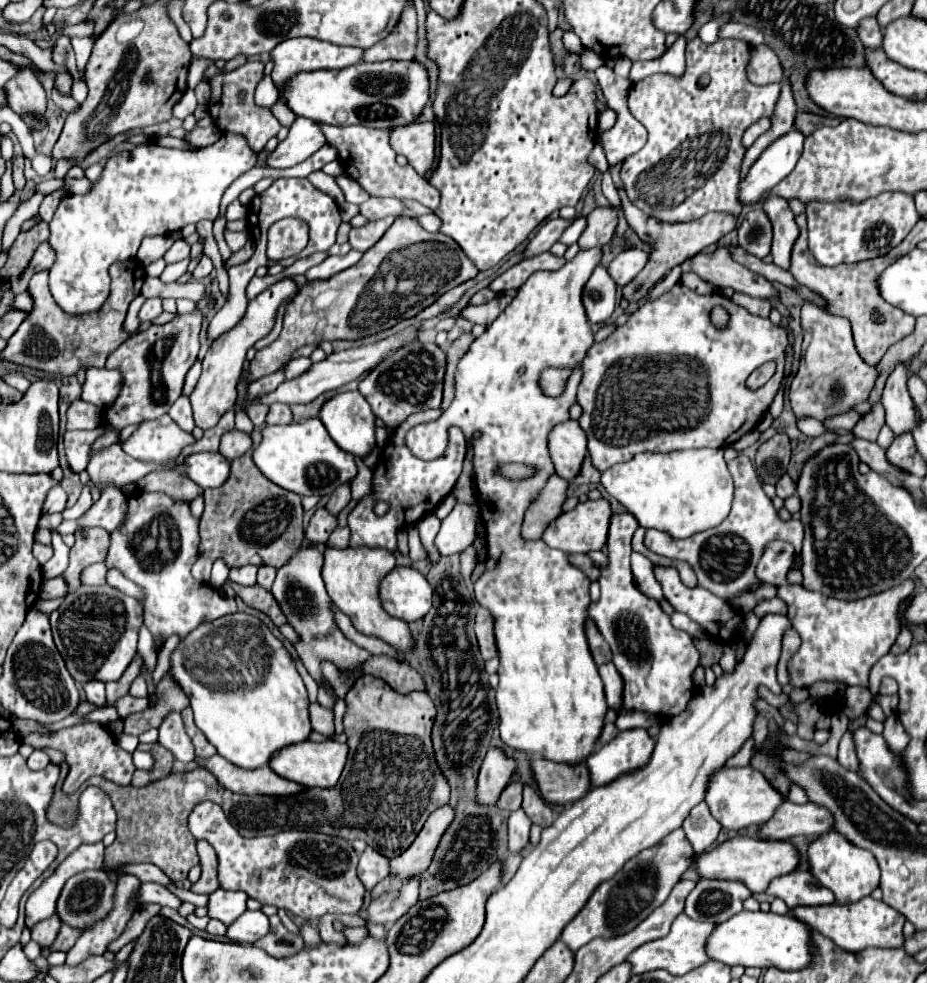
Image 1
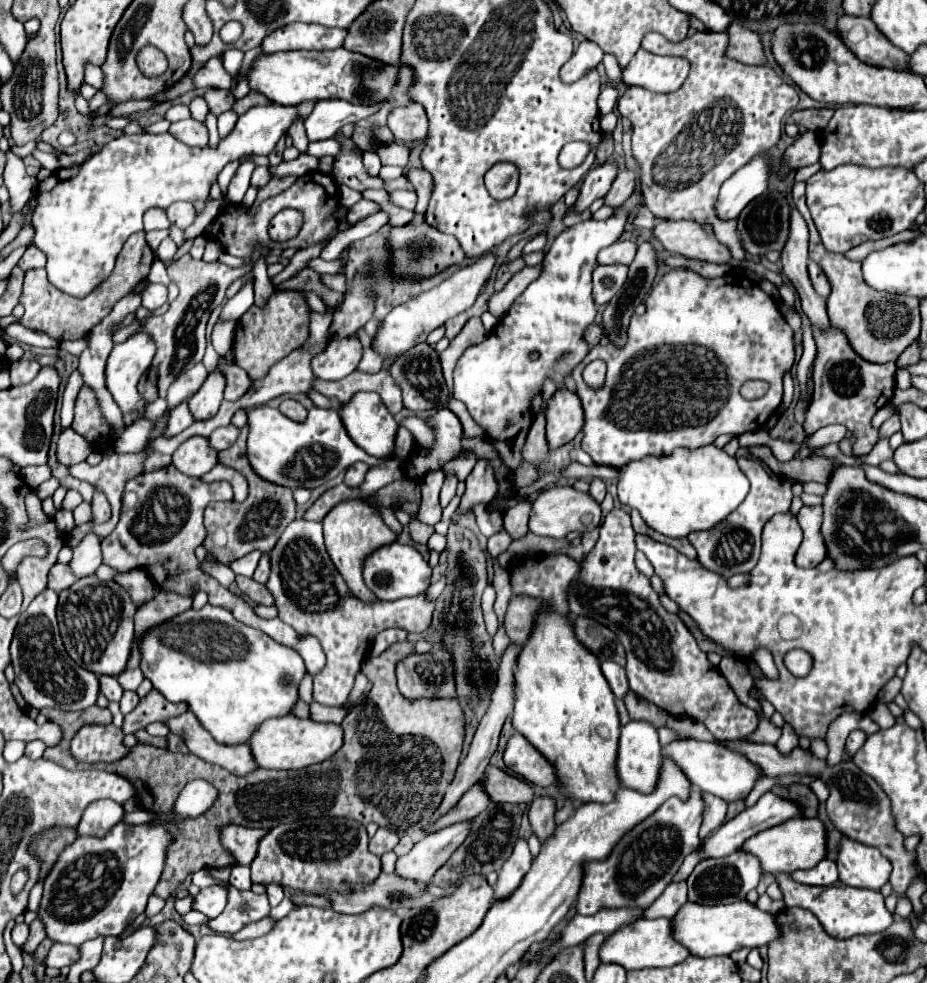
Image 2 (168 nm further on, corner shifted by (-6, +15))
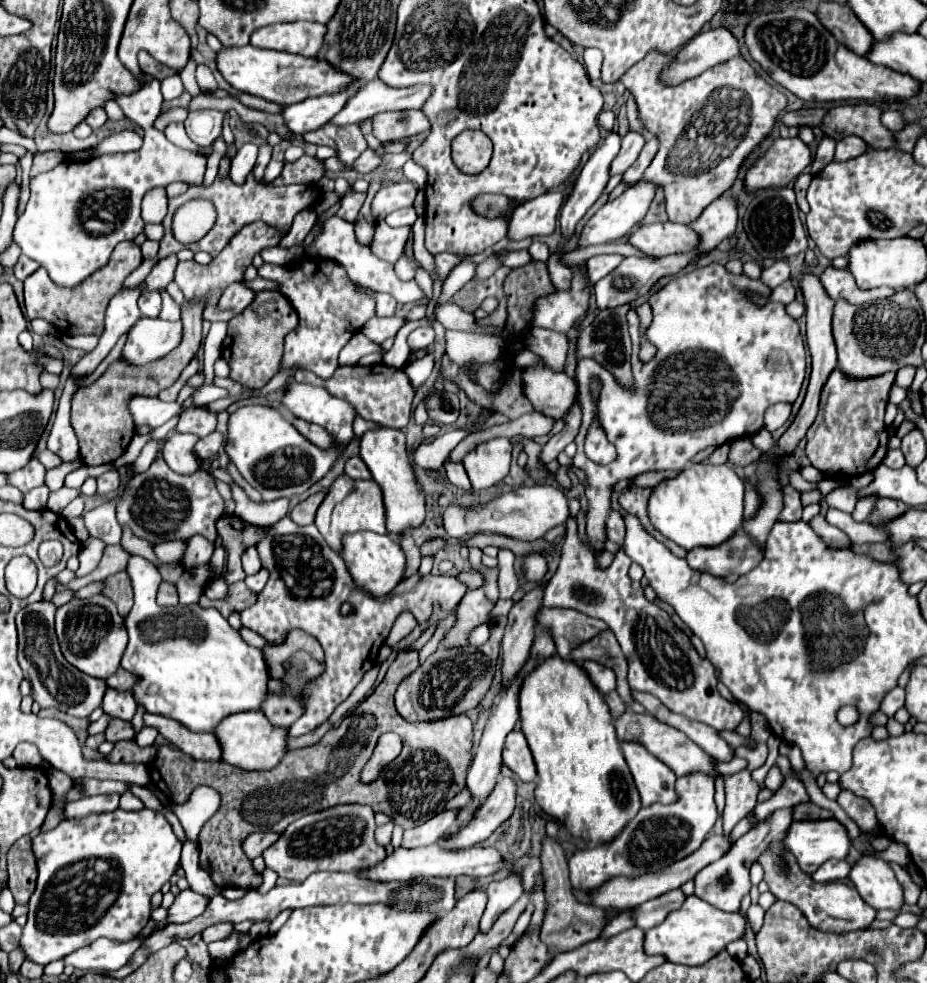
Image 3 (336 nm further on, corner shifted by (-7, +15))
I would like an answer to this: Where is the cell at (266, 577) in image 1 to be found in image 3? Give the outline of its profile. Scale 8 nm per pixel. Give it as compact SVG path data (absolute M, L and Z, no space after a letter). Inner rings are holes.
M261 568L257 574L247 576L247 578L245 578L245 584L247 584L249 590L253 590L253 592L261 592L263 586L267 584L267 578L269 578L269 572L267 572L265 568Z

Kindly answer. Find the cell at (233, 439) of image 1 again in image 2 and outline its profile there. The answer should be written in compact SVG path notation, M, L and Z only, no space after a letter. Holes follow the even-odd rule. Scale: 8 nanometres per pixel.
M230 424L230 426L222 426L222 428L214 430L208 440L210 440L210 446L220 452L220 450L230 448L230 446L236 442L238 434L240 434L240 430L238 430L234 424Z

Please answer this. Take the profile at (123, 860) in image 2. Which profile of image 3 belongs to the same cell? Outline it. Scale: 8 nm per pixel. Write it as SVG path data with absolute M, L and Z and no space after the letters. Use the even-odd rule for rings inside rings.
M121 810L101 812L85 818L67 818L57 828L41 832L33 838L37 858L37 888L29 900L29 920L23 928L19 948L25 960L49 964L63 960L71 952L93 944L97 938L131 940L141 934L151 914L151 896L173 876L181 858L181 842L177 840L169 820L159 810Z

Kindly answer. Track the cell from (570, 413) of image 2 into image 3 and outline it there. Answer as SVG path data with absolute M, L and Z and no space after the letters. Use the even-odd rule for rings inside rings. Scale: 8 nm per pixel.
M539 360L521 374L521 388L535 410L561 420L575 402L577 384L565 372L555 372Z

